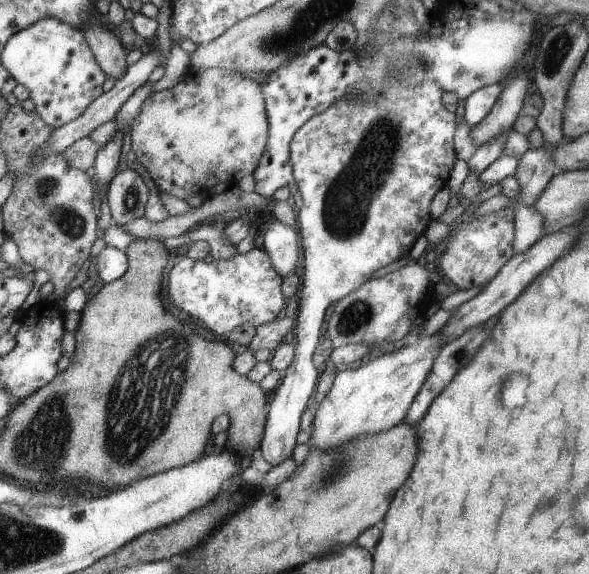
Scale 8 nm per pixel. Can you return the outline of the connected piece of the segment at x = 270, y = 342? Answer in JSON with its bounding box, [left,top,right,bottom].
[246,315,294,354]

